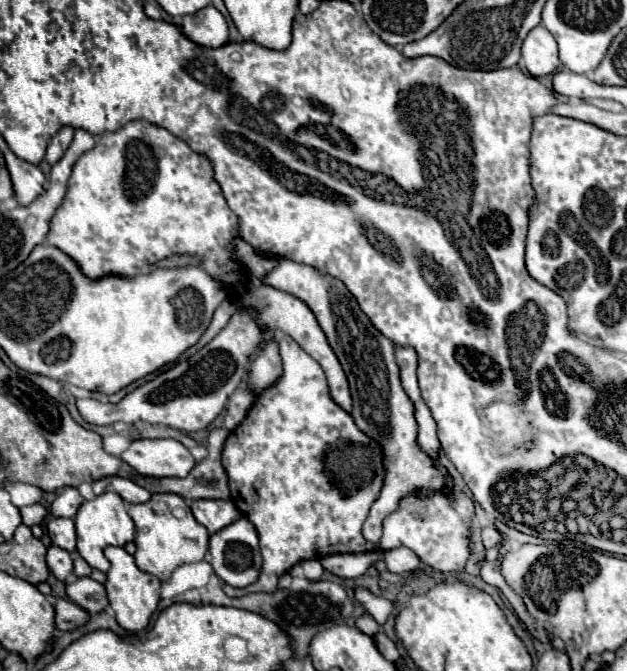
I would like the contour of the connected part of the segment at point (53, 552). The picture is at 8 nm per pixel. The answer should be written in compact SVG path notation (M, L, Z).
M52 545L48 549L48 555L46 555L46 565L58 581L66 581L72 577L72 571L74 571L72 569L72 557L64 549L58 549Z

